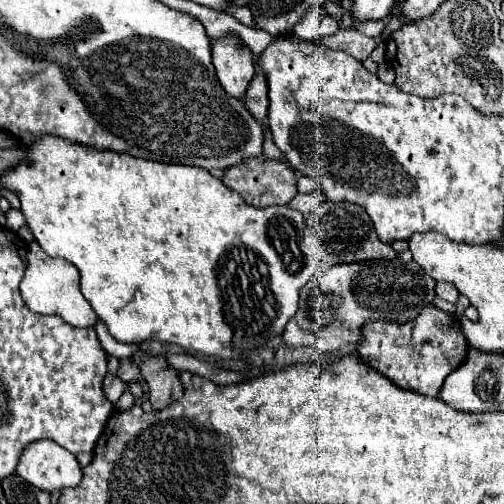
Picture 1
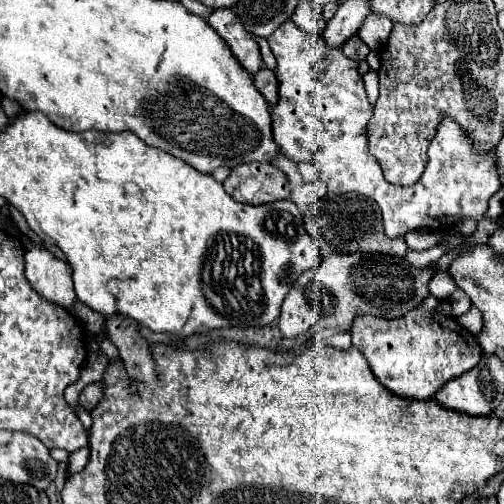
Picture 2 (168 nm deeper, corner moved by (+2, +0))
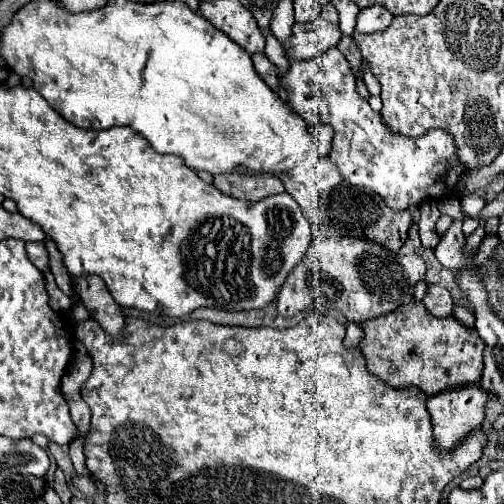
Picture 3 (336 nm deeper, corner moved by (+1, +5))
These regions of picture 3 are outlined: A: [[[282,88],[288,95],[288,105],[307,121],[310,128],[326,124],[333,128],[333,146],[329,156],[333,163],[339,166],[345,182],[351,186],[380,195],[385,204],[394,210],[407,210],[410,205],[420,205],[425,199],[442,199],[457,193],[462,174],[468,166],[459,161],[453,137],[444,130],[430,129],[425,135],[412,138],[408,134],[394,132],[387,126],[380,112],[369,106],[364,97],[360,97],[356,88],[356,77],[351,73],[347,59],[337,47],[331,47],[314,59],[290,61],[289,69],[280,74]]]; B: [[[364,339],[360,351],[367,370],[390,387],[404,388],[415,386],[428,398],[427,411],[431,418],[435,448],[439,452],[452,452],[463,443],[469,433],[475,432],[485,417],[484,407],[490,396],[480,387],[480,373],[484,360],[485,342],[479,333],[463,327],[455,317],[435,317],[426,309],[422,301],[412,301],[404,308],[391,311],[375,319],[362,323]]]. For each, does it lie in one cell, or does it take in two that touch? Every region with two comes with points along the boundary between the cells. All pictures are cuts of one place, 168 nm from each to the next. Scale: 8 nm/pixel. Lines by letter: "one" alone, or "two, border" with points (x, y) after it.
A: one
B: two, border (478, 383), (437, 392), (428, 398)

